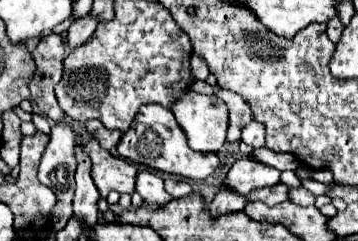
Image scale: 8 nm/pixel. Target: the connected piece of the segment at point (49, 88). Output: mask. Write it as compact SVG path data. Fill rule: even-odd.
M57 34L41 38L37 48L33 50L33 58L37 62L37 70L33 80L29 82L31 100L47 118L51 118L53 122L61 122L65 114L55 100L53 88L63 74L63 58L65 58L63 40Z

